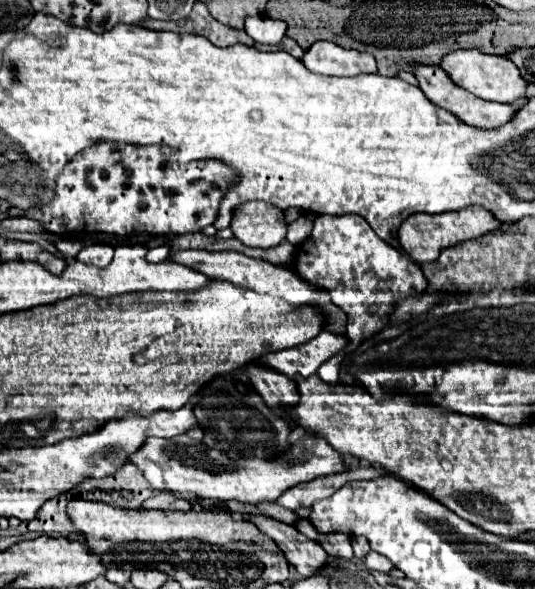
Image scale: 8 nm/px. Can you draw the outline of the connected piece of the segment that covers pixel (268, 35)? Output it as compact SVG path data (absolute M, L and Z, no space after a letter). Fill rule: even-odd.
M250 17L246 19L246 33L264 45L278 45L286 37L286 23L272 21L270 17Z

